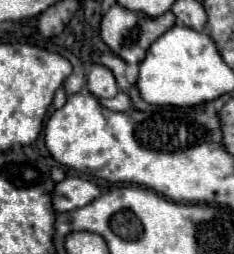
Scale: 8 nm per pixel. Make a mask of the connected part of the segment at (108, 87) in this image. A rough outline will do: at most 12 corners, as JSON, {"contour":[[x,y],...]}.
{"contour":[[94,63],[86,77],[88,91],[98,97],[118,93],[112,71]]}

